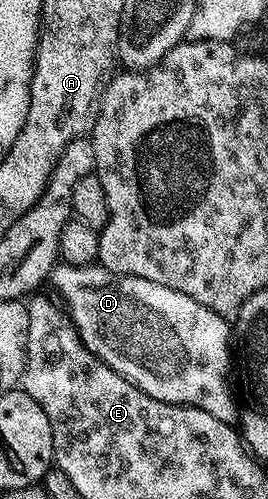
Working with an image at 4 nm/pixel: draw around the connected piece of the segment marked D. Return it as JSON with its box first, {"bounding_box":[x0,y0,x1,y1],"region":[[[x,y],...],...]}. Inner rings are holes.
{"bounding_box":[52,265,239,424],"region":[[[58,265],[52,272],[53,281],[55,289],[62,294],[61,302],[74,322],[82,344],[128,382],[160,401],[198,407],[213,419],[228,424],[239,418],[239,408],[234,408],[231,380],[230,383],[226,380],[232,375],[232,327],[227,320],[176,289],[156,285],[135,275],[112,275],[101,265]]]}

